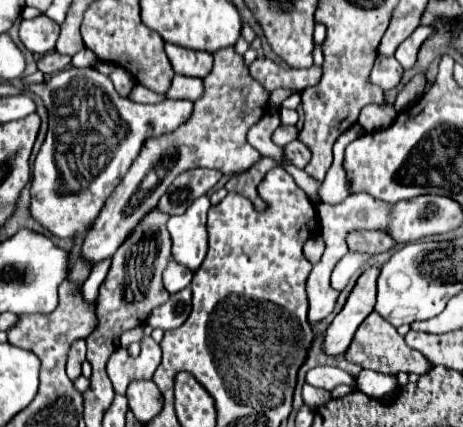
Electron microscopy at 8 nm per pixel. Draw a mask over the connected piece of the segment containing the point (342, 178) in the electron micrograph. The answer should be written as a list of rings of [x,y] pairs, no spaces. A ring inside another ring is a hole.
[[[356,123],[352,129],[348,129],[348,133],[340,135],[336,139],[334,145],[334,163],[326,173],[326,179],[322,181],[322,187],[318,191],[320,199],[324,203],[340,203],[350,195],[350,187],[348,187],[348,179],[346,179],[346,171],[344,171],[344,149],[350,141],[354,141],[356,137],[364,135],[364,129]]]

